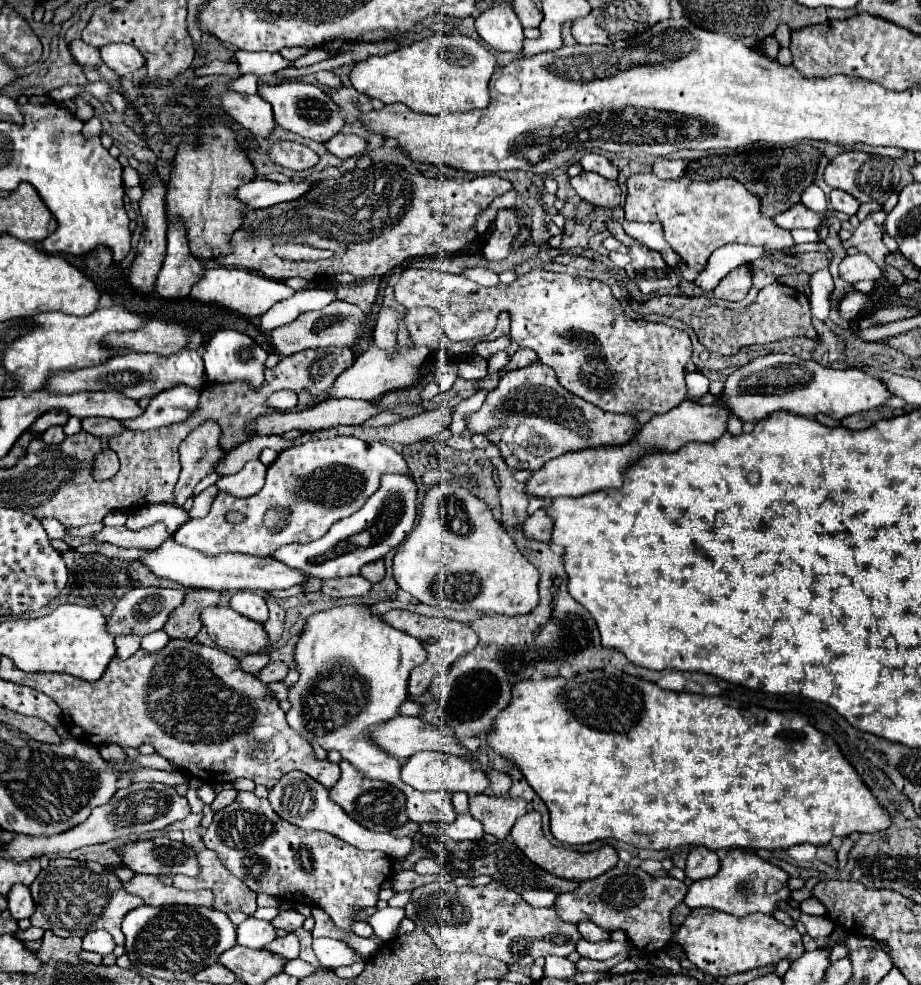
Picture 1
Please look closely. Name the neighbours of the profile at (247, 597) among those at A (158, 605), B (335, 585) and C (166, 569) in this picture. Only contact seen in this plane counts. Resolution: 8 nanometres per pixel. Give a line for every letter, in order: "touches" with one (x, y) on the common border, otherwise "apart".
A: apart
B: apart
C: touches (250, 589)

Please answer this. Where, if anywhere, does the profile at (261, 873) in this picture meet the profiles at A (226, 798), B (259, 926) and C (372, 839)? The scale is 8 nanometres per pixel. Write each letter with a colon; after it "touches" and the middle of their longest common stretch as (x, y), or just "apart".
A: touches (228, 804)
B: apart
C: touches (327, 832)

